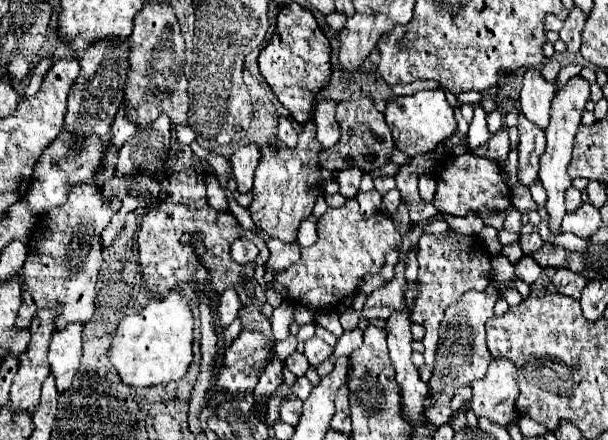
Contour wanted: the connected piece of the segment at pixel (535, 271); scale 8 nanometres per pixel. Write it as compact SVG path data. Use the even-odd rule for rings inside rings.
M529 255L521 257L521 261L515 263L515 273L517 273L517 277L519 277L521 281L525 281L527 285L537 283L537 279L541 277L541 271L543 271L543 269L537 265L537 261L535 261L533 257L529 257Z

